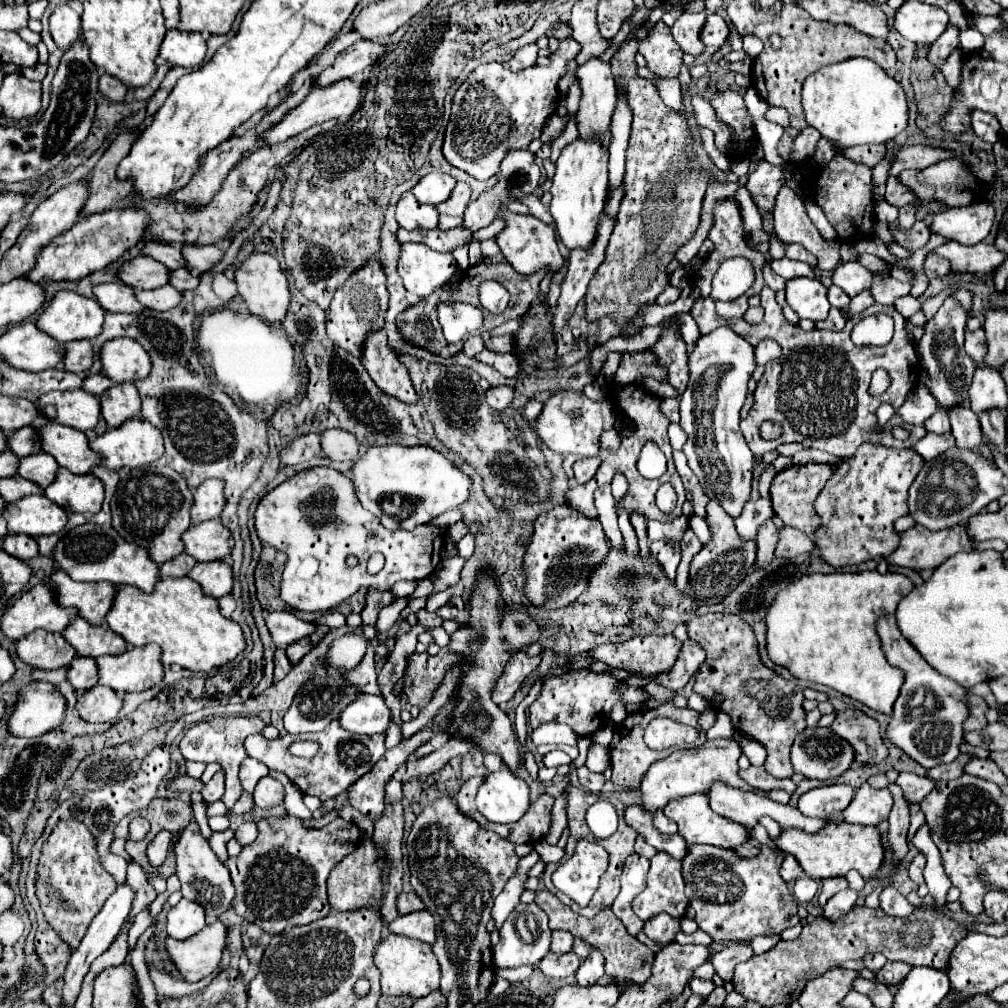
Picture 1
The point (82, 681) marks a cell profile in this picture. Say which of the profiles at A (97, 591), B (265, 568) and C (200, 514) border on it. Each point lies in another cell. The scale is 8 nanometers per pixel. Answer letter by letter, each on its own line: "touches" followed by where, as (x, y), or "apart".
A: apart
B: apart
C: apart

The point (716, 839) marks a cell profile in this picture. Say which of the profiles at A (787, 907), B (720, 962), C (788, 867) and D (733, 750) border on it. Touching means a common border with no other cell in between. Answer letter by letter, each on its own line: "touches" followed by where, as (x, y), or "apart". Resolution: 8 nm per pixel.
A: touches (712, 845)
B: apart
C: apart
D: touches (683, 796)

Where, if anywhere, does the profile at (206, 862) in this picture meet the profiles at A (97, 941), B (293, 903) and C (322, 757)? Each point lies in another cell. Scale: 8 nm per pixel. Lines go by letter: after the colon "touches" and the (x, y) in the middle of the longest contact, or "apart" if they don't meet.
A: apart
B: touches (231, 881)
C: apart

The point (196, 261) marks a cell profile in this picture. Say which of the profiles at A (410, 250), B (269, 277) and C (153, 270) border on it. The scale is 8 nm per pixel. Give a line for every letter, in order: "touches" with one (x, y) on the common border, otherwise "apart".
A: apart
B: apart
C: apart

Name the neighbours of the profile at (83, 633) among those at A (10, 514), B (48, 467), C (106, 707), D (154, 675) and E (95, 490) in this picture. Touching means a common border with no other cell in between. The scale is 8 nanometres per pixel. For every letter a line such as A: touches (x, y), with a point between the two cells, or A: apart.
A: apart
B: apart
C: apart
D: touches (112, 655)
E: apart

